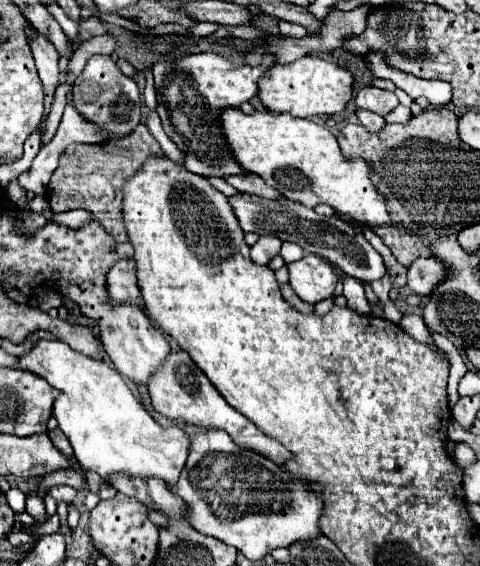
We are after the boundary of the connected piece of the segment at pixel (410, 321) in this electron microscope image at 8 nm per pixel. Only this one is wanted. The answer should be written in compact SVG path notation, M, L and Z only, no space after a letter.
M406 315L406 317L400 321L400 327L402 327L404 333L408 333L412 339L424 341L426 345L430 345L432 337L430 337L430 333L428 333L422 317L418 317L418 315Z

